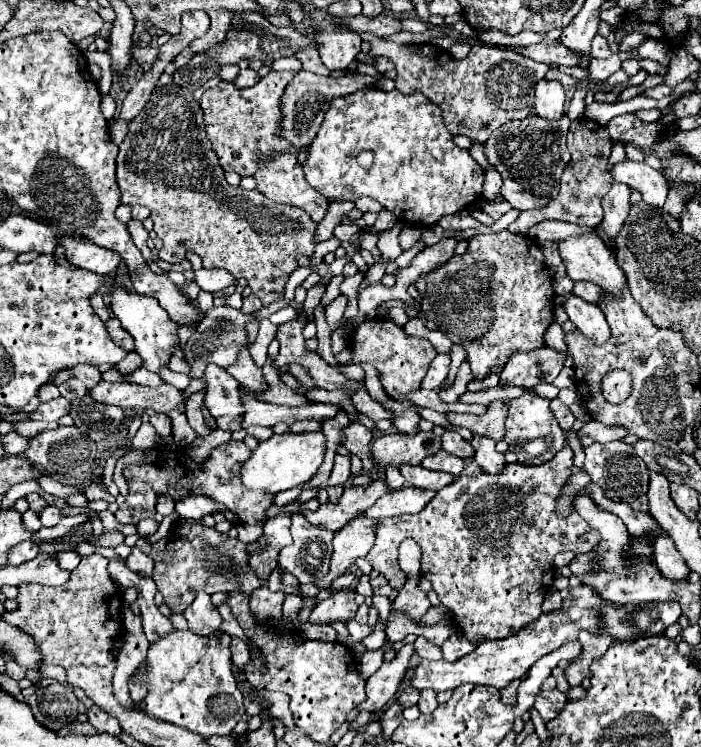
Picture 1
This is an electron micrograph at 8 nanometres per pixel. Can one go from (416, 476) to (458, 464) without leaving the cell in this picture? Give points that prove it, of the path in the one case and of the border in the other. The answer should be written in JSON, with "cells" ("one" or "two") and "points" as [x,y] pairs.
{"cells":"two","points":[[420,465],[422,467],[425,467],[426,469],[431,469],[432,471],[446,472],[457,476]]}

